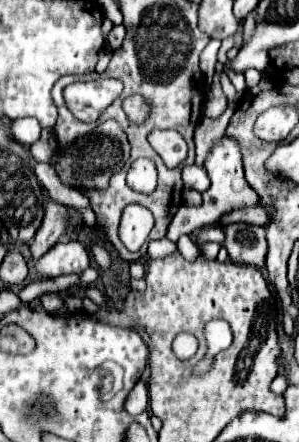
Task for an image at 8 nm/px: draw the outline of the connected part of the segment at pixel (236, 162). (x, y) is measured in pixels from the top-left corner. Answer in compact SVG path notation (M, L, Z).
M223 136L209 150L207 160L205 160L205 168L207 168L207 174L209 174L209 180L211 180L211 188L201 194L203 196L201 206L195 206L195 208L181 206L177 210L177 214L173 216L173 220L167 226L167 234L165 234L171 242L177 242L179 236L183 236L183 234L189 236L195 230L201 230L201 228L209 228L213 224L219 224L219 218L223 214L229 214L231 210L239 210L239 208L245 208L245 206L263 206L263 202L259 202L259 196L255 194L255 190L245 180L241 150L239 150L239 144L233 138Z

